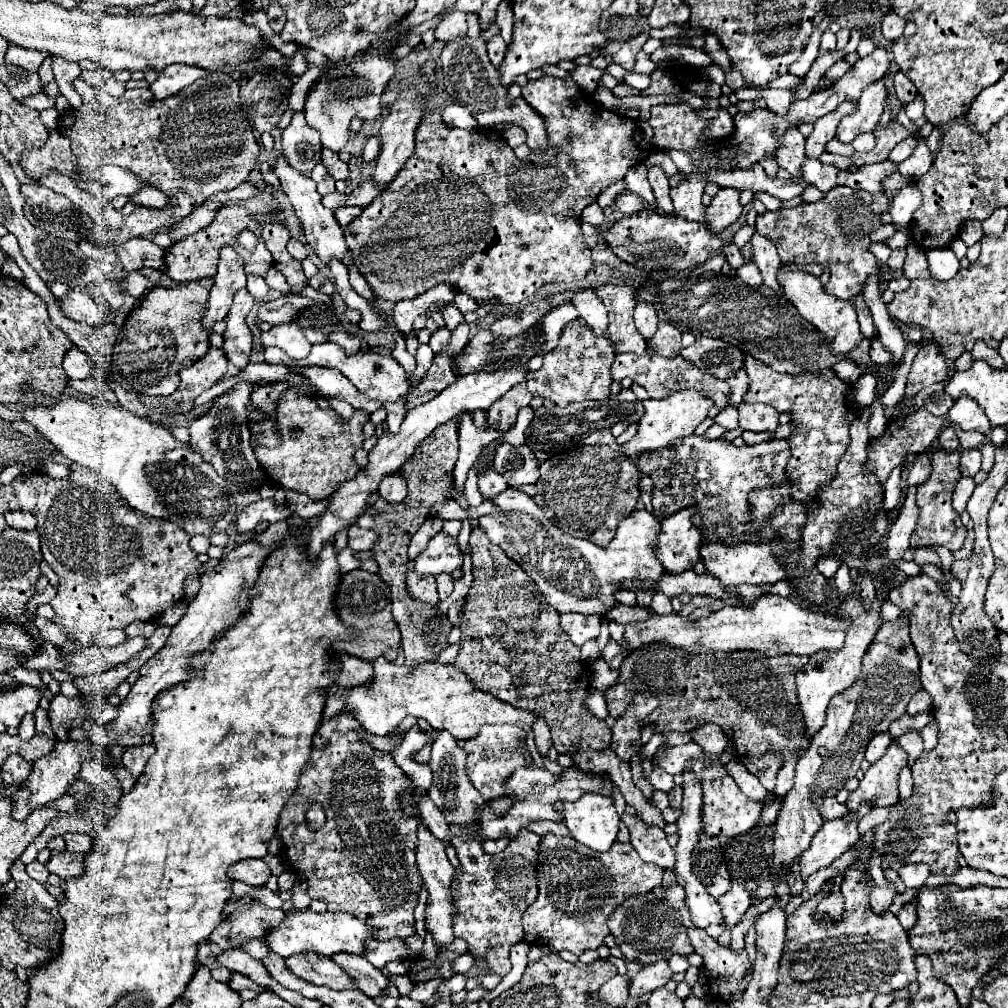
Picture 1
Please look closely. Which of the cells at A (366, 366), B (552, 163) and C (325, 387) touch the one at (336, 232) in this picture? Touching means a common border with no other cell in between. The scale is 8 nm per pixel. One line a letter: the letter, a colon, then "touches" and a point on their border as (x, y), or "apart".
A: apart
B: touches (345, 239)
C: apart

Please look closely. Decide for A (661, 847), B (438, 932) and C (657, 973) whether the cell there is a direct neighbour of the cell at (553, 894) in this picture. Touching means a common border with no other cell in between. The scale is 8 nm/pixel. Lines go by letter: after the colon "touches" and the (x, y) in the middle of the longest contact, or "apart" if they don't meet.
A: touches (643, 859)
B: apart
C: apart

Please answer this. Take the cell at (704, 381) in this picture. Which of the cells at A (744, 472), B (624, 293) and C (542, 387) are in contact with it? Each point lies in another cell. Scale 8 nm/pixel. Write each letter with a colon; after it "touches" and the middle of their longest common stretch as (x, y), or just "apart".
A: apart
B: touches (632, 353)
C: touches (610, 367)

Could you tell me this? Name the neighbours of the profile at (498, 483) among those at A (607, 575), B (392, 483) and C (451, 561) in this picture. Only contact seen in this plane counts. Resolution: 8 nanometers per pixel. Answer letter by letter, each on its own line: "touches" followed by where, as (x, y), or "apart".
A: touches (501, 493)
B: apart
C: apart

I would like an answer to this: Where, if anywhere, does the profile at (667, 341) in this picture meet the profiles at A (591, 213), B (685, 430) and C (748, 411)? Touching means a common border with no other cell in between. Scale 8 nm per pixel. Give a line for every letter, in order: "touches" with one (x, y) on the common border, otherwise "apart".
A: apart
B: apart
C: apart

